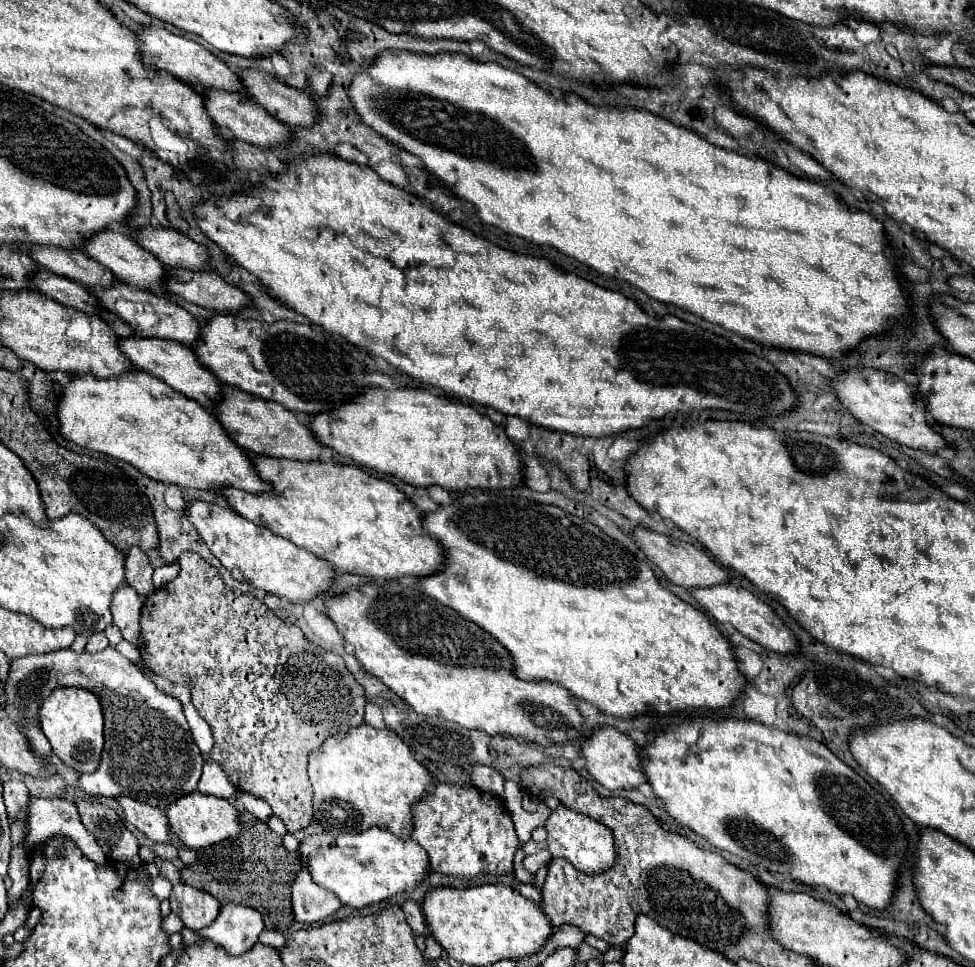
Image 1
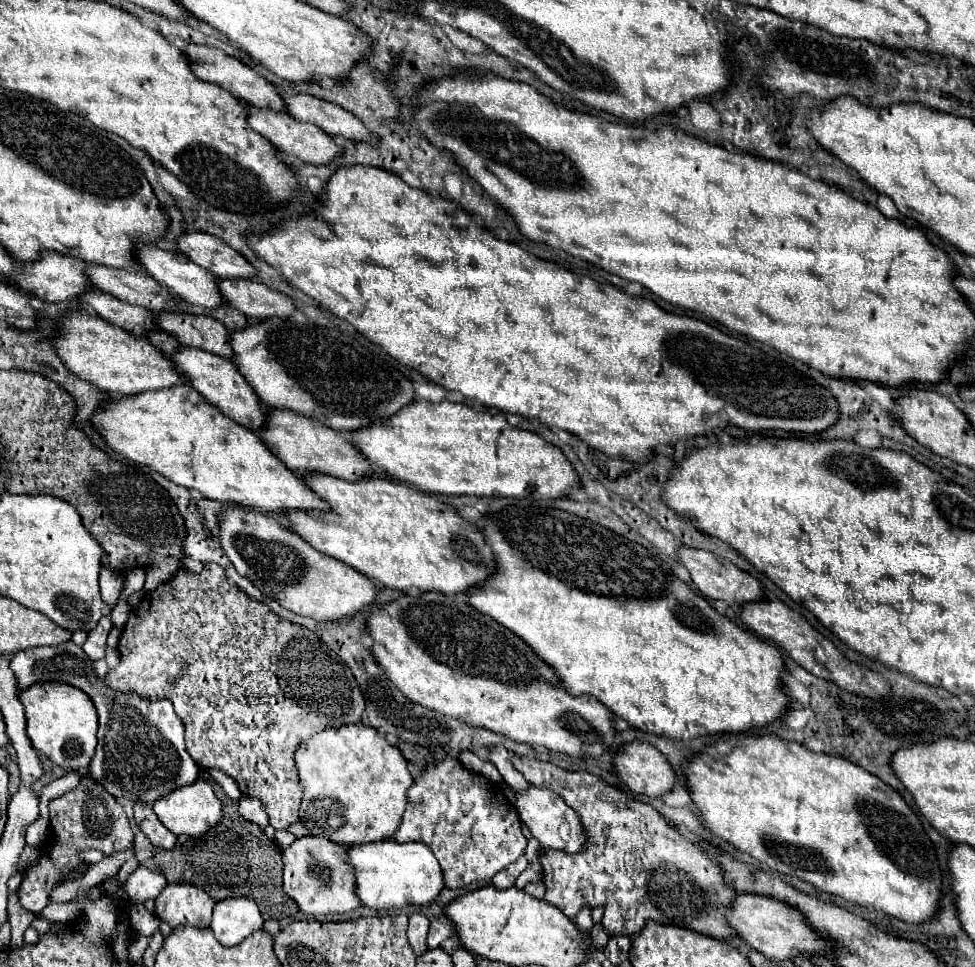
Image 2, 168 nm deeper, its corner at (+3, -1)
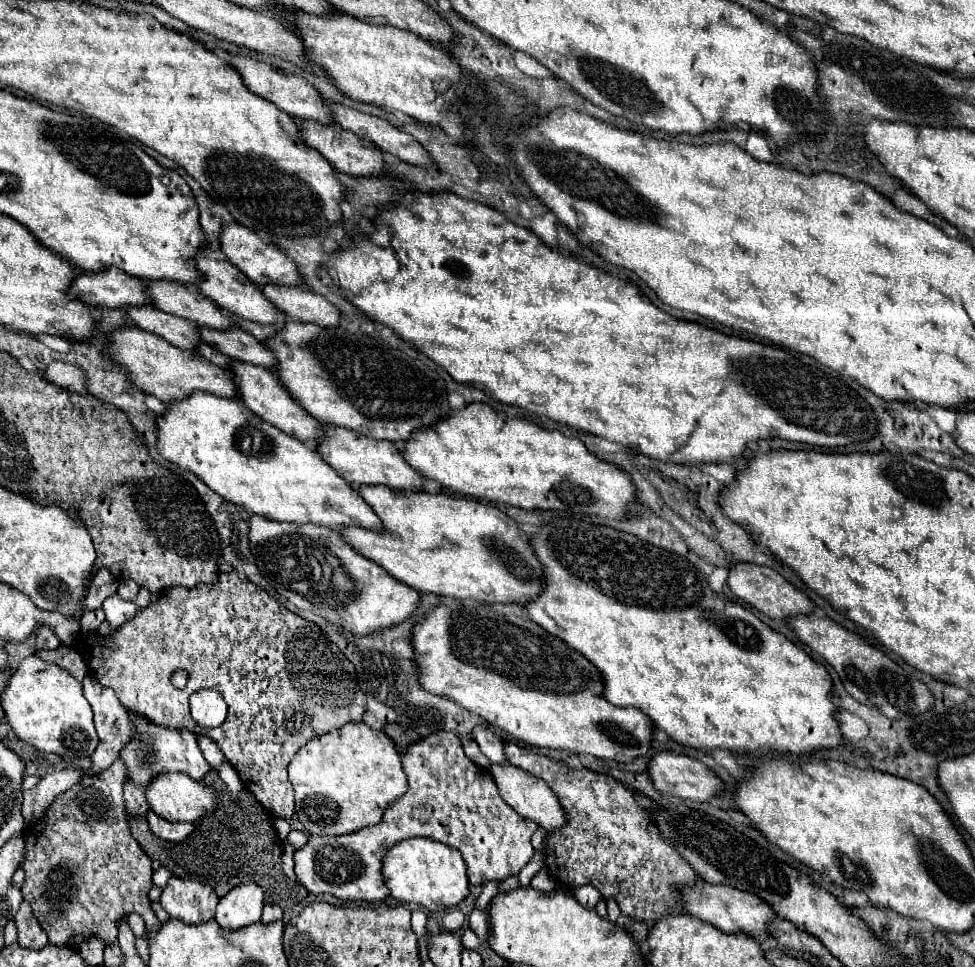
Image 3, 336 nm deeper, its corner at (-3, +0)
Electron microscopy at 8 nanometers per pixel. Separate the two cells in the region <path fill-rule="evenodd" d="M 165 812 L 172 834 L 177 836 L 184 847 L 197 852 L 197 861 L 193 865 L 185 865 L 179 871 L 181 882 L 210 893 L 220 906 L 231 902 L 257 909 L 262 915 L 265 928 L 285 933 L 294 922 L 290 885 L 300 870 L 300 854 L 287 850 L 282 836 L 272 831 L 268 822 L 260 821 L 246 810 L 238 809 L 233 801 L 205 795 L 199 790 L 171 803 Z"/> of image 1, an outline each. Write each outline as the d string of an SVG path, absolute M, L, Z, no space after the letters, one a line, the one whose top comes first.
M199 790L192 791L171 803L165 812L172 834L177 836L184 847L191 849L198 850L209 845L216 845L217 842L237 837L240 832L239 809L233 801L205 795Z
M239 809L238 821L240 832L237 837L225 839L217 842L216 845L209 845L196 850L197 861L193 865L185 865L179 871L181 882L210 893L210 896L215 897L220 906L231 902L257 909L262 915L265 928L285 933L294 922L290 885L293 884L294 877L300 870L299 859L301 856L298 852L292 852L285 848L282 836L272 831L268 822L260 821L242 809Z

